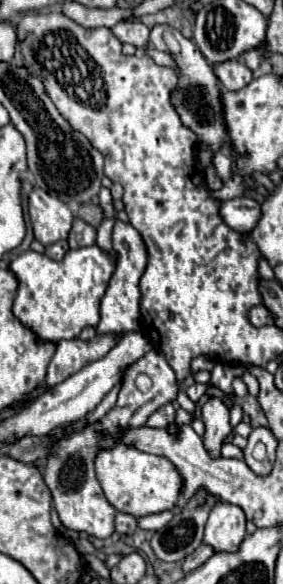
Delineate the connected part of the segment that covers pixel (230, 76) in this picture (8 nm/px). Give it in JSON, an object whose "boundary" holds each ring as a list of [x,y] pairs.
{"boundary":[[[225,61],[221,65],[215,65],[213,69],[225,91],[239,91],[245,85],[249,85],[253,79],[251,69],[241,61]]]}

